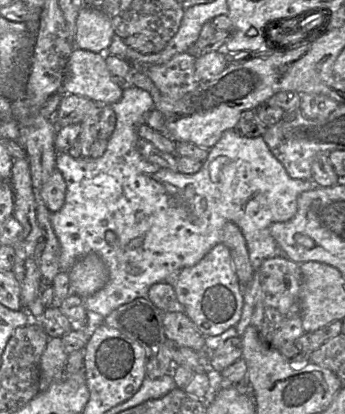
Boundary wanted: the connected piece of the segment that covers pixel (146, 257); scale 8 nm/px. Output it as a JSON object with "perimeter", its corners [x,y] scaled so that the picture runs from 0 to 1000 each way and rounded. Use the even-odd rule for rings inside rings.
{"perimeter":[[[391,208],[357,217],[357,227],[351,239],[342,246],[333,246],[319,254],[333,271],[336,278],[336,300],[322,324],[310,357],[301,372],[287,382],[267,382],[261,379],[229,379],[212,382],[194,367],[165,367],[162,374],[162,408],[174,413],[188,432],[191,440],[191,473],[188,488],[180,502],[165,512],[151,512],[145,519],[148,541],[154,556],[168,575],[171,592],[174,592],[174,609],[171,609],[171,635],[174,645],[186,655],[197,655],[220,630],[232,623],[261,614],[275,611],[281,614],[313,650],[316,674],[307,688],[255,717],[241,720],[241,732],[252,751],[270,751],[301,768],[313,763],[328,749],[342,744],[345,739],[374,732],[394,720],[406,717],[426,717],[429,703],[435,693],[458,681],[484,679],[499,688],[499,669],[510,664],[522,652],[530,647],[554,645],[574,635],[626,589],[643,587],[643,563],[646,548],[658,536],[681,539],[693,553],[699,556],[722,611],[722,626],[728,640],[736,652],[736,664],[728,681],[719,688],[704,691],[704,742],[701,742],[701,758],[696,773],[684,783],[681,790],[670,790],[658,795],[638,809],[629,812],[600,812],[594,819],[594,838],[609,845],[623,845],[635,836],[641,836],[658,819],[693,812],[699,814],[710,800],[710,795],[728,785],[728,766],[736,751],[742,717],[754,698],[754,659],[751,647],[759,633],[768,626],[791,623],[800,618],[817,616],[817,609],[783,563],[783,546],[797,536],[826,536],[841,531],[861,512],[861,481],[867,471],[890,459],[899,459],[919,447],[904,432],[875,435],[875,432],[852,432],[841,428],[826,411],[823,401],[814,391],[788,372],[780,355],[774,353],[771,343],[759,333],[759,329],[748,331],[722,331],[722,329],[693,329],[678,314],[658,314],[652,316],[635,341],[606,360],[600,382],[586,391],[588,399],[583,408],[562,418],[562,420],[530,420],[522,415],[501,415],[490,408],[470,406],[452,396],[435,394],[414,382],[397,357],[397,348],[403,341],[403,329],[397,321],[400,309],[420,297],[420,285],[426,273],[446,261],[446,249],[438,229],[406,213]],[[406,572],[414,577],[412,594],[400,599],[380,597],[380,580]],[[391,643],[406,650],[406,662],[386,664],[374,659],[374,645]]]}

